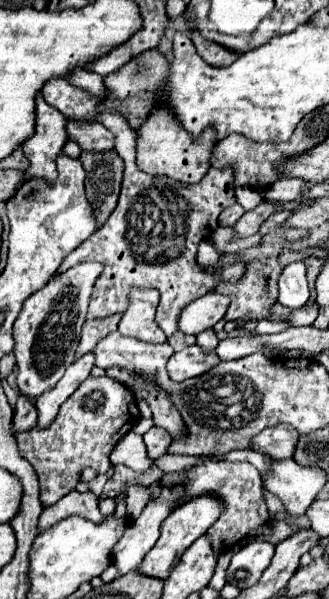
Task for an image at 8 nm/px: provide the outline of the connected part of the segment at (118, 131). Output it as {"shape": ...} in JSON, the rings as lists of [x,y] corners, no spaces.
{"shape":[[[106,112],[100,116],[100,124],[114,132],[116,152],[126,164],[118,206],[98,232],[64,258],[56,276],[78,262],[100,262],[104,266],[104,272],[94,284],[86,320],[122,314],[128,308],[128,294],[134,286],[160,290],[158,326],[166,336],[172,336],[176,332],[178,314],[188,302],[214,290],[220,282],[238,282],[244,276],[244,260],[224,266],[221,276],[214,276],[196,264],[198,242],[208,238],[218,226],[218,214],[236,202],[232,190],[232,168],[210,168],[208,174],[192,186],[180,184],[172,178],[146,176],[136,166],[134,132],[126,120],[114,112]]]}

